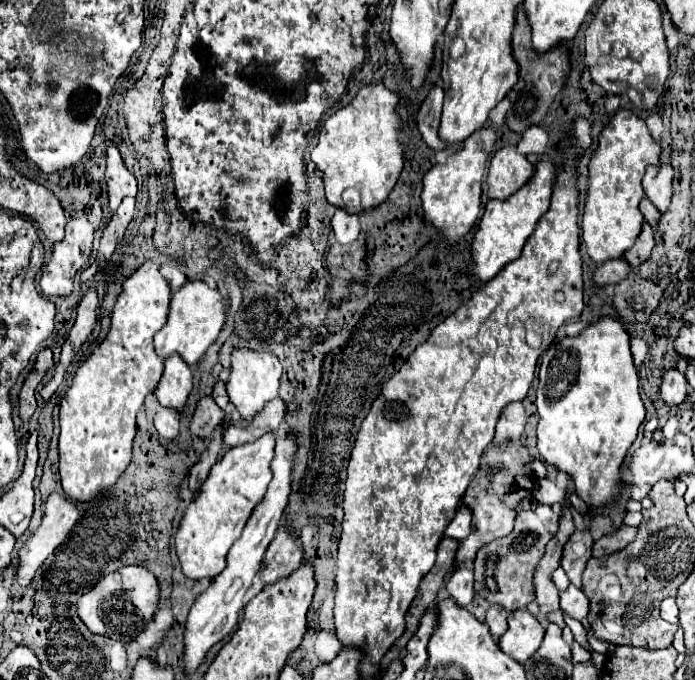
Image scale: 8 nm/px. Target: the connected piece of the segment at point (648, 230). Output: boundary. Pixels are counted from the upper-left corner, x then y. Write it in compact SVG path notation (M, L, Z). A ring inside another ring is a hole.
M644 223L642 233L640 233L638 239L636 239L636 245L624 255L624 259L626 259L632 267L638 267L640 263L644 263L644 261L650 257L652 247L654 247L654 227L648 225L648 223Z

